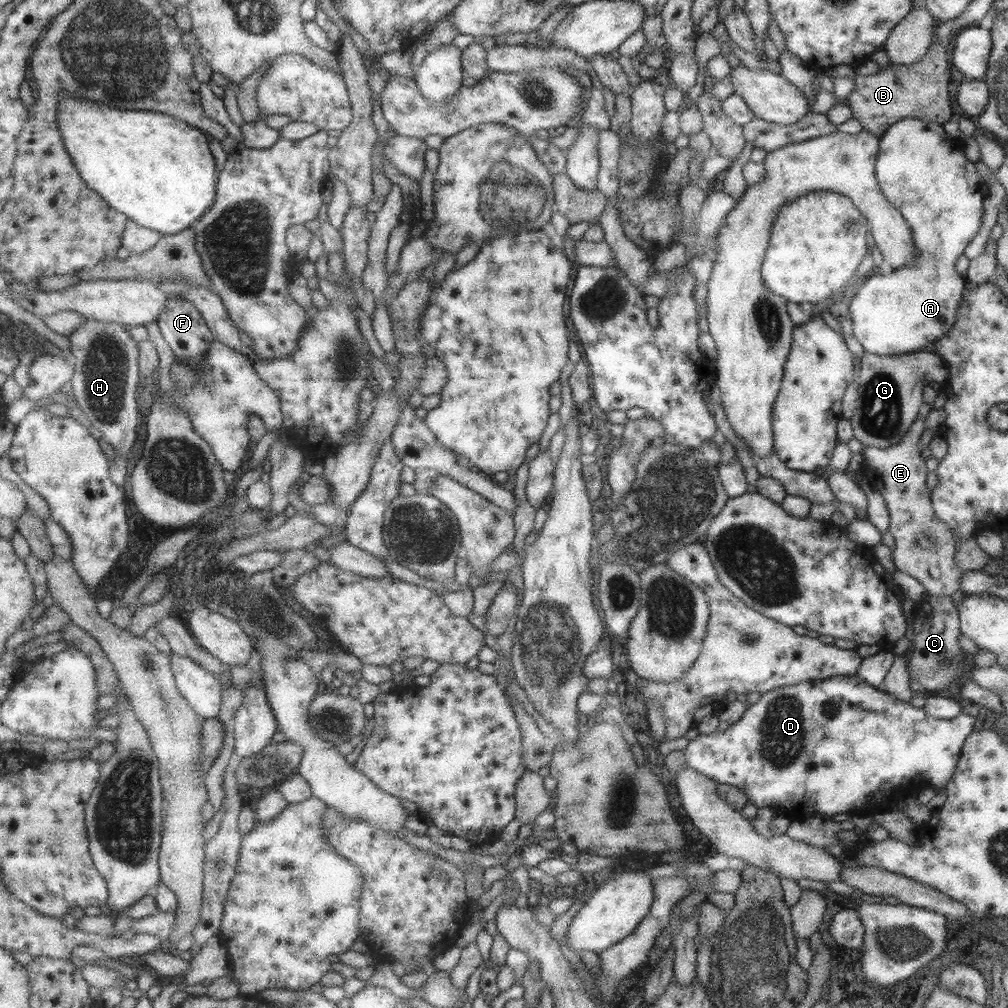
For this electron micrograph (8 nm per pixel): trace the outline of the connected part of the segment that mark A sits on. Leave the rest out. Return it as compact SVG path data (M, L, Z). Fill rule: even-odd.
M901 118L890 124L881 134L878 139L878 153L876 156L876 161L874 164L875 176L881 191L881 194L901 213L901 216L906 220L909 225L912 243L915 247L916 261L911 261L906 265L900 266L896 269L885 269L880 274L873 274L868 277L859 289L857 294L852 297L851 304L849 304L849 316L848 319L851 321L853 337L857 339L857 342L863 347L864 353L875 354L878 356L890 356L890 355L901 355L906 353L911 353L914 351L920 351L927 347L929 343L937 340L939 336L947 334L947 330L951 330L951 326L955 322L956 318L956 307L958 302L962 299L963 285L966 280L969 282L975 282L975 284L984 283L987 281L992 281L995 276L995 247L996 241L988 237L986 242L986 247L983 254L978 257L968 260L968 269L964 274L964 278L957 272L955 268L955 263L960 254L963 254L963 248L967 246L967 243L975 236L977 230L979 230L979 225L981 224L981 217L984 213L983 210L983 199L986 196L986 186L984 180L980 178L977 174L976 168L974 167L974 162L969 161L965 155L963 155L963 142L958 138L950 137L946 134L941 125L935 124L935 122L929 122L921 120L919 118Z

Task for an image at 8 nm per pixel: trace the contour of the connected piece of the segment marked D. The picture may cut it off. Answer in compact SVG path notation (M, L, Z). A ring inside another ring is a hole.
M856 674L853 676L834 676L823 680L815 679L798 682L794 685L771 688L771 690L764 692L757 702L748 704L737 722L732 722L723 730L717 728L708 734L699 733L693 740L688 740L683 756L685 764L704 774L705 777L709 777L712 781L739 788L741 792L747 795L748 802L754 804L757 809L773 809L779 816L787 818L798 815L800 819L818 816L829 819L833 815L842 813L862 814L867 806L873 806L873 794L881 794L881 798L885 798L887 792L889 794L895 794L895 792L899 794L899 792L904 791L903 788L909 788L911 784L920 785L921 787L930 785L933 788L947 784L959 760L964 738L967 738L973 732L973 722L975 722L975 719L964 713L959 713L949 720L927 716L923 708L913 707L908 702L903 702L891 696L885 690L881 691L869 686Z

